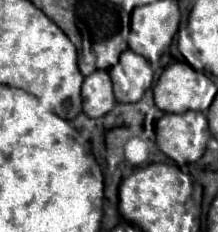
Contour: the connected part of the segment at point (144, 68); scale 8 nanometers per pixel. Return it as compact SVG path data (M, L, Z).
M126 49L119 58L119 62L109 71L115 97L120 103L136 103L144 93L152 88L154 71L150 63Z

